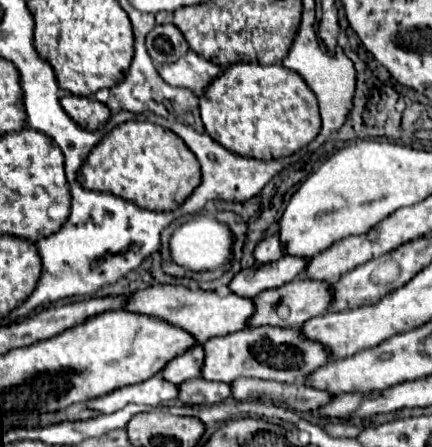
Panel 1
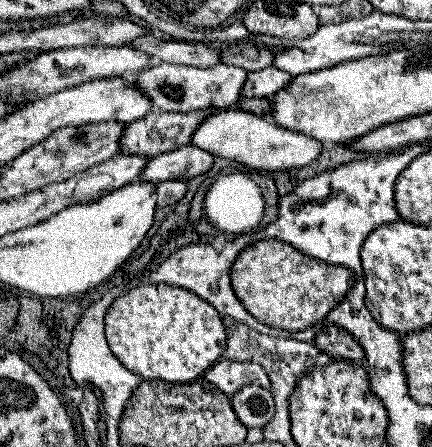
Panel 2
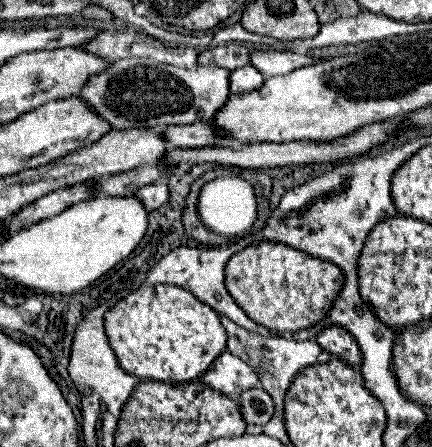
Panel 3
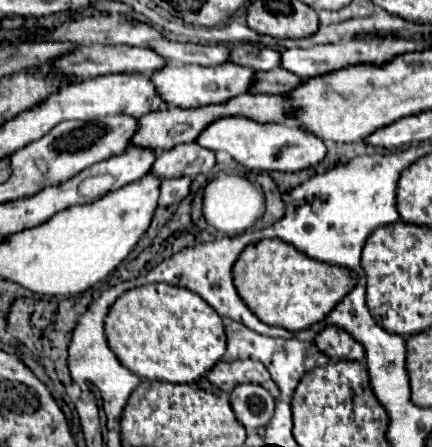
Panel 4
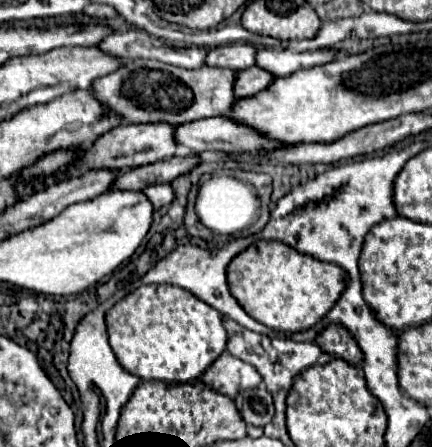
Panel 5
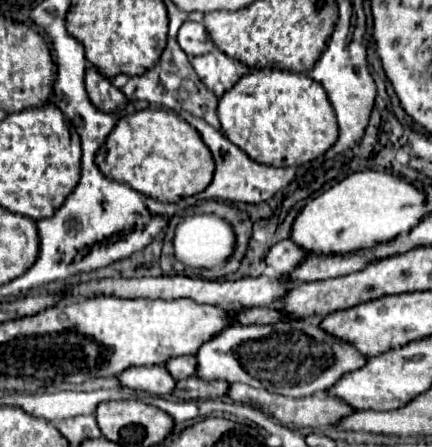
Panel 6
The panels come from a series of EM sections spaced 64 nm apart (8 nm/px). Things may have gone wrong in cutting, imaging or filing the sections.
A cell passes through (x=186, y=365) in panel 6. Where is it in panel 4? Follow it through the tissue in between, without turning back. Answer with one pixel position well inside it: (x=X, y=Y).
(x=278, y=81)

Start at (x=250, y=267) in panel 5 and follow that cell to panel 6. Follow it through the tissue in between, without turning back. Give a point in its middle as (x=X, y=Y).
(x=154, y=151)

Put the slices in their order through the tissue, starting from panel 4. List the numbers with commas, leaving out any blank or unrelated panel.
4, 2, 1, 5, 3, 6

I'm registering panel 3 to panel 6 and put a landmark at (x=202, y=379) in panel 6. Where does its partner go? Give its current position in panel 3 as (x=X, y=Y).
(x=216, y=67)

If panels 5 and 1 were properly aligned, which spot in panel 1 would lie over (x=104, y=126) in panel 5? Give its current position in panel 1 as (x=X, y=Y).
(x=334, y=314)

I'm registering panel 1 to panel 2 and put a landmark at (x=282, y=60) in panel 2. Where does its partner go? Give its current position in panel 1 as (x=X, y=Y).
(x=161, y=391)

